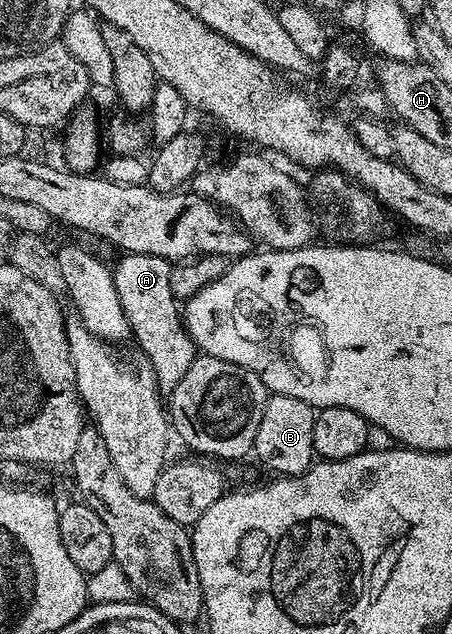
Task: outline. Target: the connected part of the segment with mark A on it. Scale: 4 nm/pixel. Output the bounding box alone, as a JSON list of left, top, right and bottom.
[114,252,197,394]

